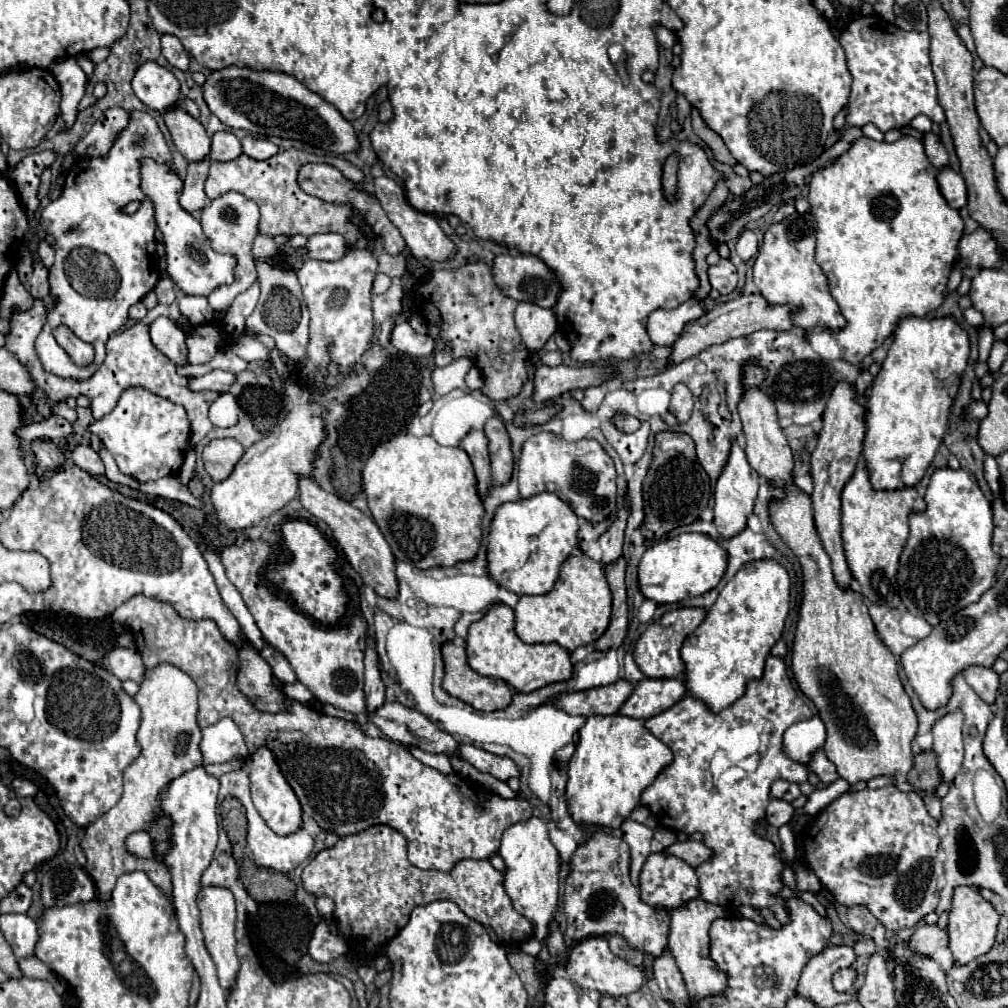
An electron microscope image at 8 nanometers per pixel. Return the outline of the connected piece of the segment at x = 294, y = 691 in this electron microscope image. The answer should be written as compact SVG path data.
M295 683L295 685L285 685L283 687L283 693L289 697L289 699L297 699L299 703L303 703L303 705L313 705L313 695L311 695L311 691L305 687L305 685L301 685L301 683Z

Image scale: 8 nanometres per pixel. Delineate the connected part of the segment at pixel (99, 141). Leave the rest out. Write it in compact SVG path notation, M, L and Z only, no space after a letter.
M107 109L93 125L93 129L75 145L73 153L81 157L95 157L105 155L109 151L109 145L113 145L117 133L125 129L129 121L129 115L125 109Z

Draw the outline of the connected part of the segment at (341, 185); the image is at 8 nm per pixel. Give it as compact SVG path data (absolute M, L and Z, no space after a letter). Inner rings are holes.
M307 163L307 165L303 165L303 167L299 169L299 179L297 179L297 181L299 181L299 187L301 187L305 193L313 195L313 197L319 197L319 199L329 201L329 203L349 203L353 209L357 209L359 213L363 213L363 215L365 215L365 221L373 227L373 231L385 239L385 251L387 251L389 255L397 255L397 253L401 253L401 251L405 249L405 241L403 241L399 229L389 221L387 213L381 209L381 205L377 203L377 199L371 197L369 193L357 189L357 187L355 187L351 181L347 181L335 167L331 167L331 165L321 165L321 163Z

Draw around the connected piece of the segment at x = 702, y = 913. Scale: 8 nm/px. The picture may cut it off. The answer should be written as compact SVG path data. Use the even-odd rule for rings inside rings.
M691 899L689 903L685 903L683 907L675 907L669 909L669 917L671 917L671 925L669 925L669 951L673 953L679 971L683 973L683 981L687 985L687 991L691 997L699 999L705 995L717 995L725 989L727 979L721 971L715 969L713 961L709 959L709 927L715 919L725 917L727 911L721 905L713 905L707 903L703 899Z

